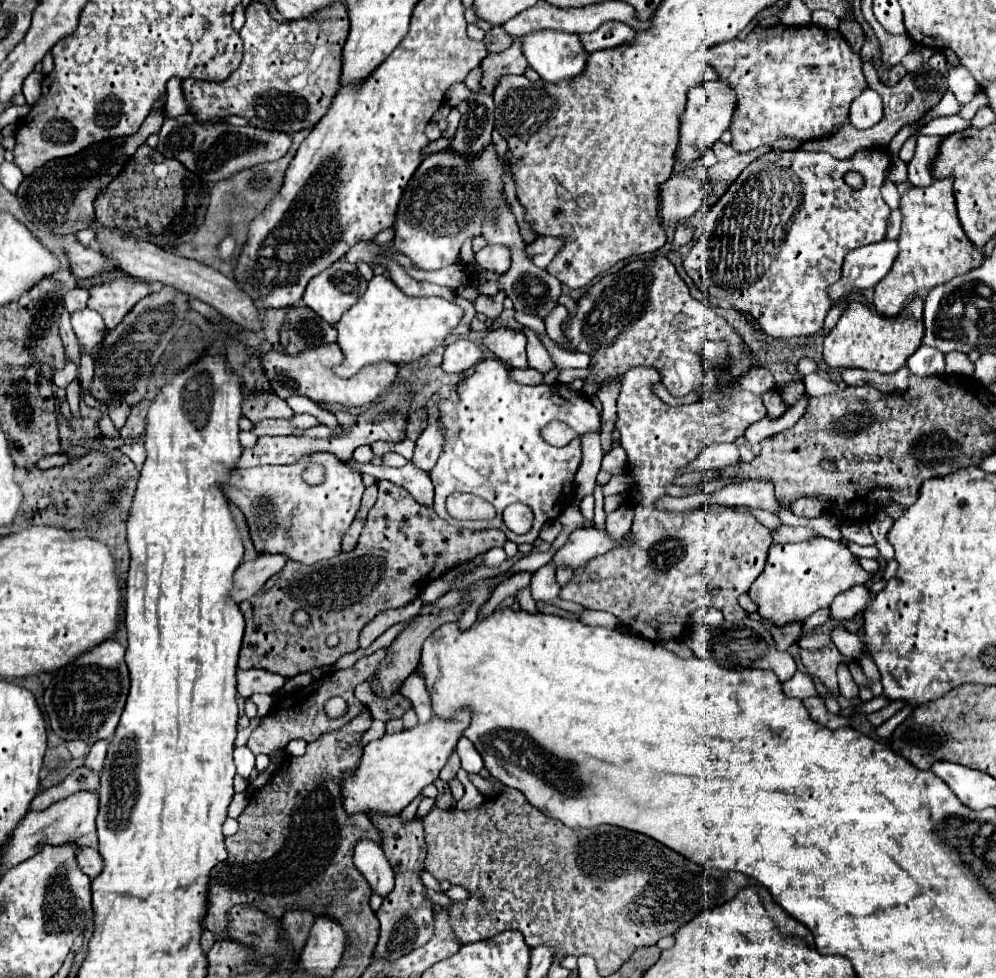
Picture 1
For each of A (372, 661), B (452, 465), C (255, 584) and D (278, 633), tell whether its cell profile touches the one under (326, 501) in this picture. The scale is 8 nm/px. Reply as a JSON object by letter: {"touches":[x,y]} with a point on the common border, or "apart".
{"A":"apart","B":"apart","C":{"touches":[275,553]},"D":{"touches":[315,562]}}

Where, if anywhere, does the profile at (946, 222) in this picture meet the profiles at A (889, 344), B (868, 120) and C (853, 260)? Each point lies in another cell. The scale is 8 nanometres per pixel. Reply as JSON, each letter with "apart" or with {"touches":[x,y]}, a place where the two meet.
{"A":{"touches":[888,315]},"B":"apart","C":{"touches":[891,264]}}

